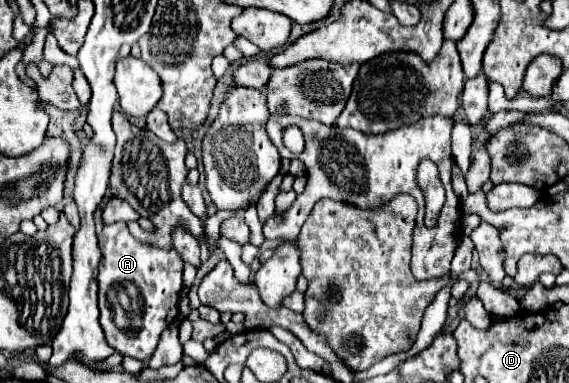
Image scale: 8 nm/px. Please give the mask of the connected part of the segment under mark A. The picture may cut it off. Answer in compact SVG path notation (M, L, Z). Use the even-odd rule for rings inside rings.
M125 222L109 224L99 234L101 262L99 262L99 322L105 332L107 342L123 356L147 362L157 344L161 332L175 322L179 316L179 294L181 294L181 276L183 262L175 250L161 250L149 244L135 240ZM117 310L129 312L135 316L141 314L141 330L121 330L115 324ZM141 310L141 312L137 312Z

